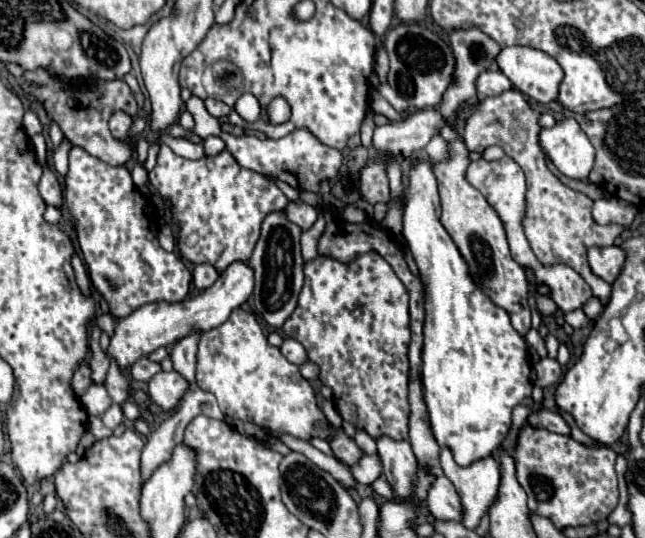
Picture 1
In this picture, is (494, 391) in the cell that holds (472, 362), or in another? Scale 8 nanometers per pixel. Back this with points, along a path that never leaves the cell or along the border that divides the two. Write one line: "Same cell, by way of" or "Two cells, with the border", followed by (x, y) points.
Same cell, by way of (474, 377)

